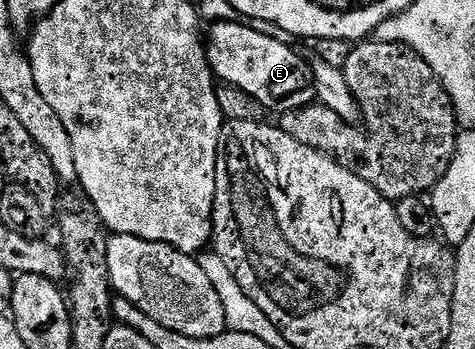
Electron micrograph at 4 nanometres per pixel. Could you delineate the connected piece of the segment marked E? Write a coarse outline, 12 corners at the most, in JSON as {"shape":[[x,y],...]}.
{"shape":[[245,22],[207,32],[218,81],[275,114],[318,99],[310,61]]}

